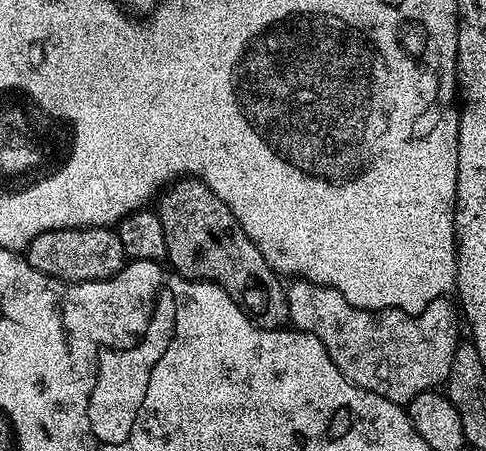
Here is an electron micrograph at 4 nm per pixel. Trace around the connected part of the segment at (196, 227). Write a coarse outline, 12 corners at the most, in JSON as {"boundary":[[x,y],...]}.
{"boundary":[[206,182],[160,191],[165,258],[214,282],[263,330],[286,283]]}

